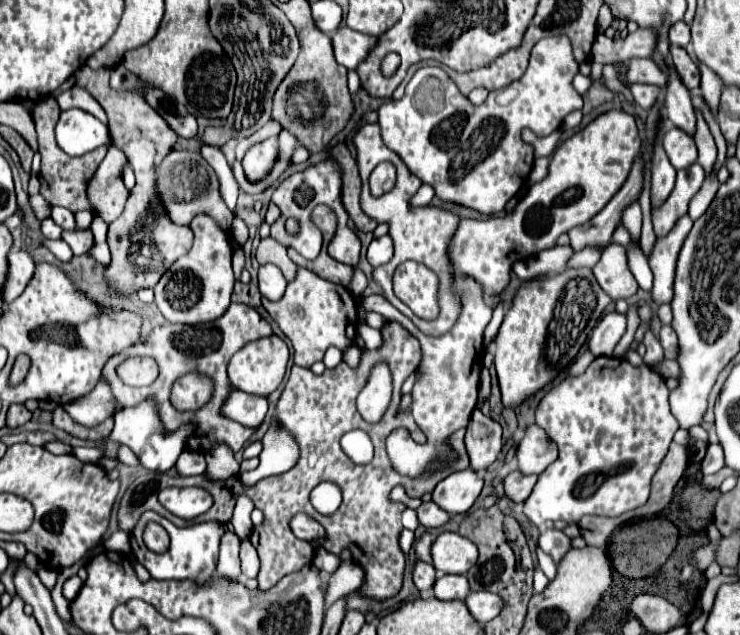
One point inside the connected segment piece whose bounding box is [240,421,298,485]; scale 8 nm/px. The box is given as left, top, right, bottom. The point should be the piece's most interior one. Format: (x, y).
(280, 452)

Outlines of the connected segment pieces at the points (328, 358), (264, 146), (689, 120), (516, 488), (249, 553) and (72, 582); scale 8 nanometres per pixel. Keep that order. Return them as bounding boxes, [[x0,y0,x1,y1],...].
[[324,347,342,369],[242,137,278,183],[664,67,696,135],[504,471,538,503],[240,541,260,579],[64,575,82,601]]

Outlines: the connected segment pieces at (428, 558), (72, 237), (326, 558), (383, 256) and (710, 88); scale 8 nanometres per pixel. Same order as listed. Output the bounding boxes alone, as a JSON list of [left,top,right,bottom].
[[414,533,432,563],[62,229,94,255],[314,549,340,573],[368,235,392,267],[698,63,722,111]]

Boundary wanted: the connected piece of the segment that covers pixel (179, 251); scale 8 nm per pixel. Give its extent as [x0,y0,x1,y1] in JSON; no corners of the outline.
[96,91,192,291]

